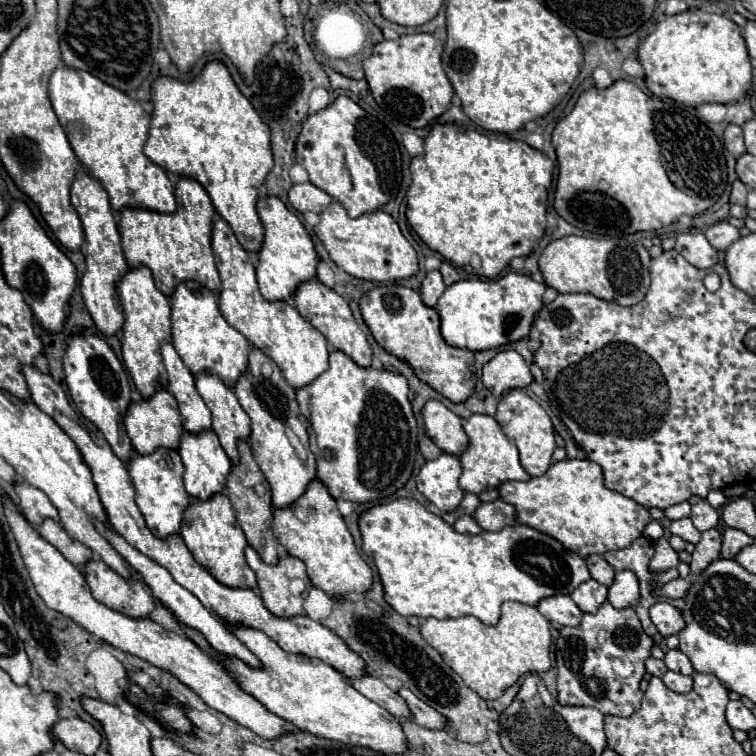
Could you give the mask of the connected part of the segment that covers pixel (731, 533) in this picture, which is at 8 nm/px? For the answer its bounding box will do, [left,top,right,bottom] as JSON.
[722,527,754,559]

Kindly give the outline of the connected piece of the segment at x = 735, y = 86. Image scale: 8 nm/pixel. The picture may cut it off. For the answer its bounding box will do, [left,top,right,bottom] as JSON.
[638,9,752,107]

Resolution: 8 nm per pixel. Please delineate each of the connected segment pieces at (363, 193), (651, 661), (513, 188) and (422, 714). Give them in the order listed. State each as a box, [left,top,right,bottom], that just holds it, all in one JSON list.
[[296,95,402,217],[646,657,668,677],[406,123,554,279],[400,689,448,729]]

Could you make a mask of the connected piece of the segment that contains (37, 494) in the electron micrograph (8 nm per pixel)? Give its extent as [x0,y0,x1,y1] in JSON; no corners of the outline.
[14,481,58,527]

